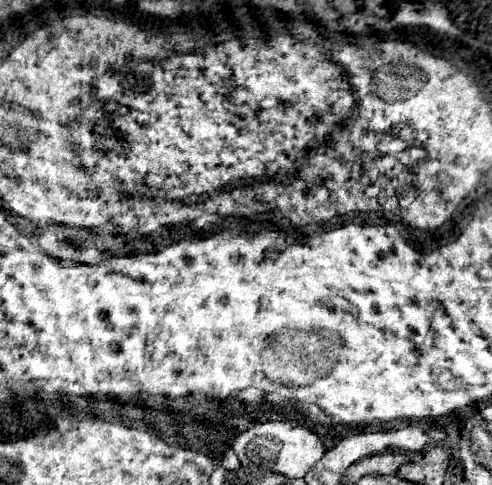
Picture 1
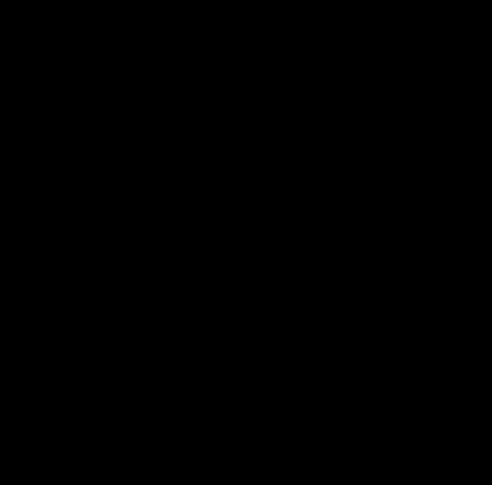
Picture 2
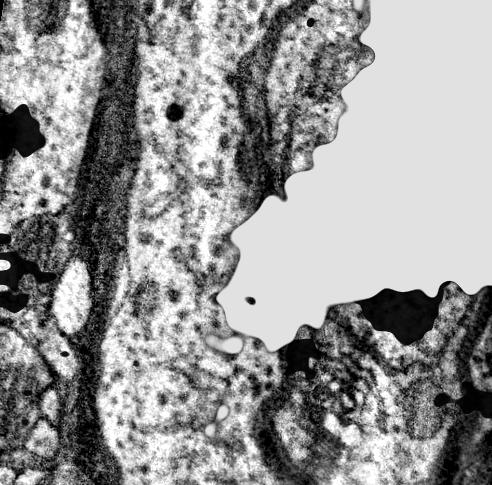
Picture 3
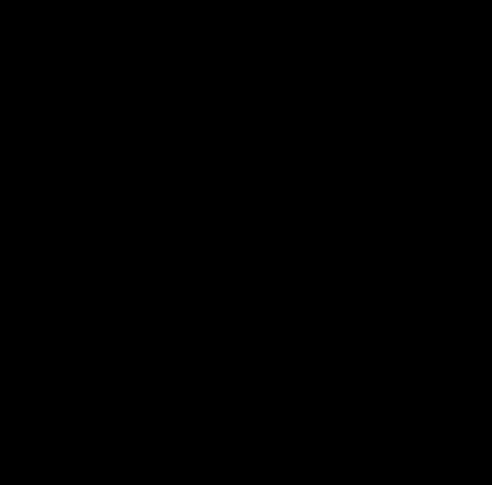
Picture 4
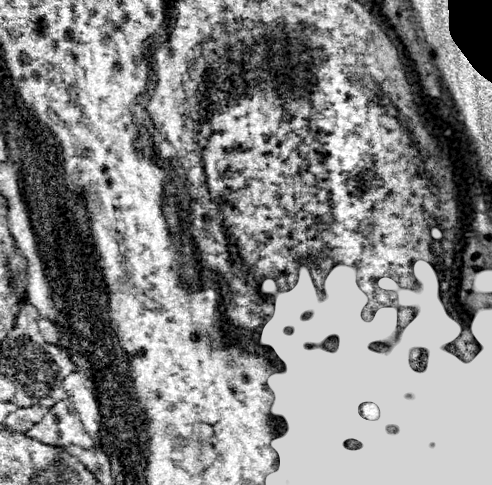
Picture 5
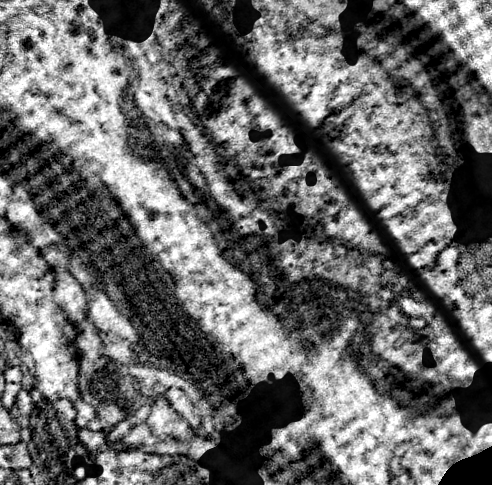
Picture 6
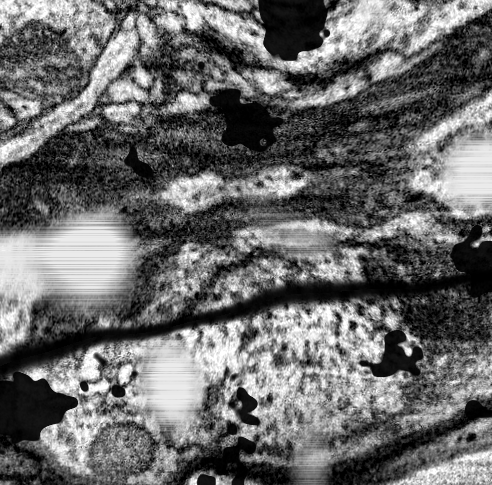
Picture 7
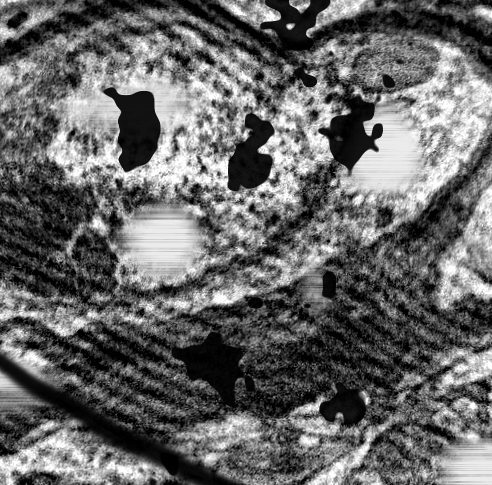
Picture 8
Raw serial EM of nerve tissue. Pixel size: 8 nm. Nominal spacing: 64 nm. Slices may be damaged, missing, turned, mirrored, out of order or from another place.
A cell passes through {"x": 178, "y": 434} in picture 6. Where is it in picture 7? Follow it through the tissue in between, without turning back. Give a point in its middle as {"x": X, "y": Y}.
{"x": 122, "y": 88}

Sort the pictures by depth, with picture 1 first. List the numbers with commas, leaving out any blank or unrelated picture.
1, 3, 5, 6, 7, 8

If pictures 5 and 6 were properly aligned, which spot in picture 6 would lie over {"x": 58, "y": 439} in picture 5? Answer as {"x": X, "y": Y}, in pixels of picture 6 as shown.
{"x": 162, "y": 446}

